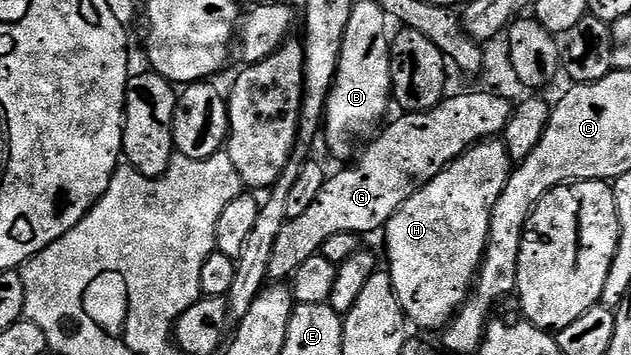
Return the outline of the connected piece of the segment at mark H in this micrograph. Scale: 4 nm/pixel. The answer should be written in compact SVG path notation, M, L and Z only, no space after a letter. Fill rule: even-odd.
M493 138L490 140L481 140L479 144L468 148L454 163L448 165L439 172L435 178L426 186L422 186L422 190L418 190L414 195L400 207L394 215L388 219L386 227L383 229L384 244L388 247L388 265L386 271L392 278L392 285L396 291L398 302L404 307L405 317L409 321L412 320L420 328L437 328L443 330L452 322L453 316L460 311L460 307L464 305L465 300L469 299L470 293L473 291L480 266L484 262L484 254L488 251L488 235L490 234L490 222L492 221L492 211L498 202L498 198L502 194L502 190L506 186L508 177L512 175L514 162L508 157L508 151L504 145L503 139Z

